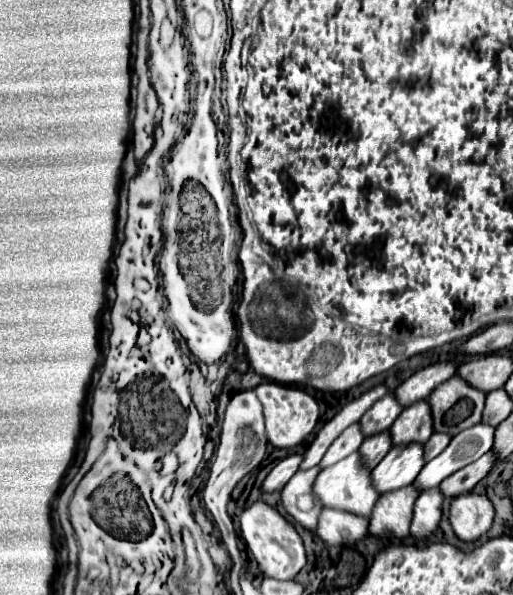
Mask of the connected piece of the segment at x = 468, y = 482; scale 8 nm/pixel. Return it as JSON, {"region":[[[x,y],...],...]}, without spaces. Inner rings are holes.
{"region":[[[487,451],[483,457],[479,457],[475,463],[469,463],[461,471],[455,471],[447,479],[443,479],[441,489],[445,497],[455,497],[459,493],[471,491],[495,465],[495,451]]]}

